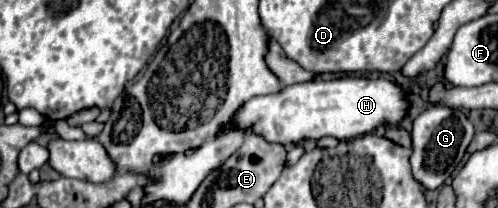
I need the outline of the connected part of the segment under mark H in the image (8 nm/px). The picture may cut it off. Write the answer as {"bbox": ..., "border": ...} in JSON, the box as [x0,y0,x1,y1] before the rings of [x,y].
{"bbox":[232,78,408,144],"border":[[[342,78],[342,80],[310,80],[302,84],[290,84],[284,86],[276,94],[266,96],[254,96],[248,102],[244,102],[232,120],[232,128],[242,130],[246,134],[258,134],[266,142],[274,144],[300,144],[304,140],[320,140],[322,136],[334,136],[338,140],[350,140],[356,136],[364,136],[368,132],[374,132],[384,122],[388,124],[400,124],[408,110],[408,102],[402,96],[402,88],[386,78]]]}

